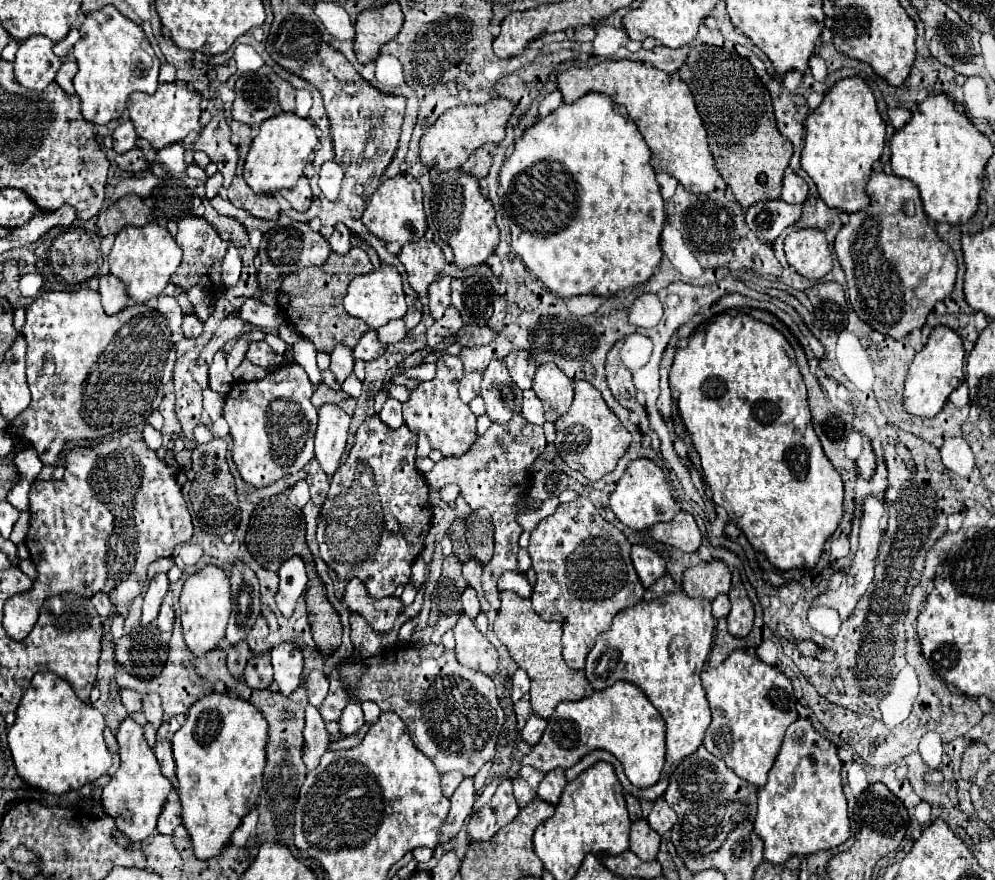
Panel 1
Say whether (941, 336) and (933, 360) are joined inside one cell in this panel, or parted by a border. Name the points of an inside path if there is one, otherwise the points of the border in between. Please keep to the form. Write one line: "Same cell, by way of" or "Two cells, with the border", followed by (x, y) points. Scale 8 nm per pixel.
Same cell, by way of (932, 346)

